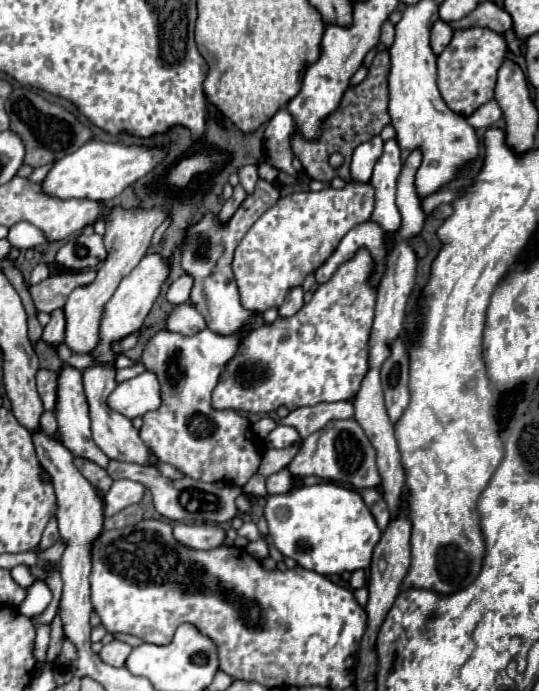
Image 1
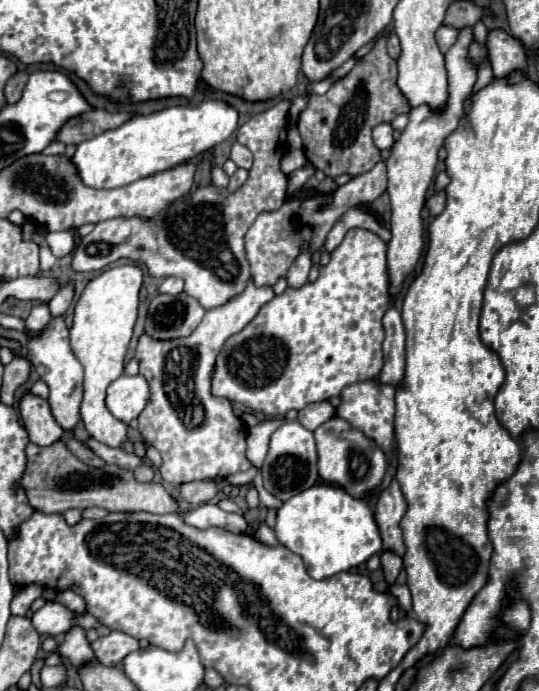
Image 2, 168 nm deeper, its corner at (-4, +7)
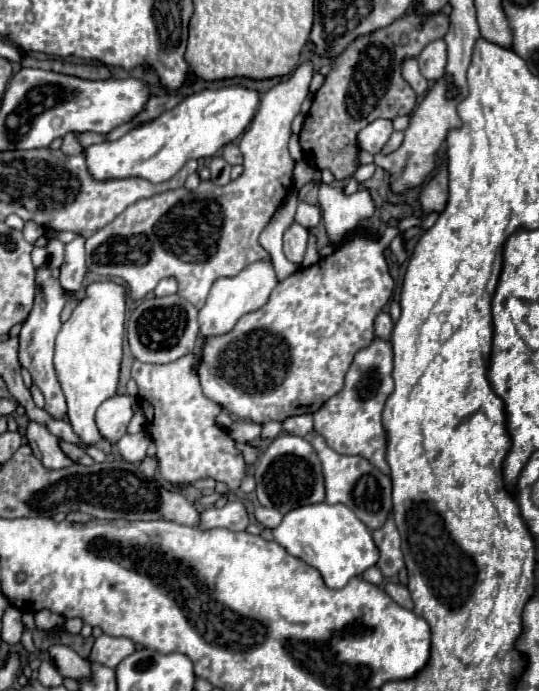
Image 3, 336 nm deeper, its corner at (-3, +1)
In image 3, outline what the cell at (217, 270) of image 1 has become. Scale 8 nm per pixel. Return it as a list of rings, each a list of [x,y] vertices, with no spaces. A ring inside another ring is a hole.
[[[307,61],[297,67],[291,75],[283,77],[271,91],[265,93],[261,105],[243,133],[239,141],[239,149],[243,153],[243,175],[223,187],[213,185],[211,181],[201,181],[201,209],[199,209],[199,193],[187,191],[185,187],[177,191],[167,191],[165,195],[155,195],[153,199],[141,199],[133,207],[127,207],[115,221],[99,229],[85,243],[87,251],[87,269],[97,275],[119,277],[127,283],[133,299],[143,299],[149,291],[157,287],[157,283],[165,277],[175,277],[179,283],[181,297],[201,309],[207,301],[207,295],[213,283],[221,277],[239,275],[249,263],[255,261],[271,261],[271,255],[259,245],[259,233],[265,229],[275,209],[283,203],[293,187],[293,159],[289,155],[287,143],[291,137],[291,121],[299,113],[301,103],[309,93],[309,83],[313,77],[313,65]]]

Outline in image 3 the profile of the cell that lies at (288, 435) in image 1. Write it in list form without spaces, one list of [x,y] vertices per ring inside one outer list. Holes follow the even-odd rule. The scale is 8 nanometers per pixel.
[[[283,433],[275,437],[275,441],[267,447],[263,457],[259,459],[253,477],[257,481],[257,499],[263,507],[273,507],[281,511],[283,515],[289,513],[295,507],[309,505],[309,503],[321,503],[325,499],[325,487],[323,487],[323,473],[321,463],[311,447],[311,443],[303,437]]]

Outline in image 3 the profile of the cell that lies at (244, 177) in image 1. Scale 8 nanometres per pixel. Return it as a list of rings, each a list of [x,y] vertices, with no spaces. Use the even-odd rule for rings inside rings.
[[[229,143],[229,145],[223,147],[223,159],[225,159],[229,165],[241,165],[241,163],[243,163],[243,155],[241,155],[239,147],[233,145],[233,143]]]

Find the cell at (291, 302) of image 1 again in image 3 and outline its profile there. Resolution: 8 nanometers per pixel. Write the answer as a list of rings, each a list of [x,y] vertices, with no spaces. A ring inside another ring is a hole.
[[[293,223],[285,237],[283,237],[283,251],[285,257],[295,263],[295,265],[303,265],[303,257],[305,257],[305,249],[307,249],[307,241],[309,241],[309,231],[297,223]]]

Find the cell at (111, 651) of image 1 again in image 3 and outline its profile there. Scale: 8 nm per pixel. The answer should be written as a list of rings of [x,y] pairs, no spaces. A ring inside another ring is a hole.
[[[101,635],[99,639],[95,639],[89,659],[93,663],[101,663],[105,667],[117,667],[131,653],[135,653],[135,643],[131,639]]]

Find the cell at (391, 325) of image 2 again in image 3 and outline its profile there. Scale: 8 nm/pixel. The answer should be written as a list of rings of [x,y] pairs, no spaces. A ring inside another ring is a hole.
[[[381,311],[381,313],[377,315],[377,319],[375,319],[375,335],[377,335],[379,339],[389,341],[389,339],[391,339],[391,331],[393,331],[393,321],[391,321],[389,313]]]

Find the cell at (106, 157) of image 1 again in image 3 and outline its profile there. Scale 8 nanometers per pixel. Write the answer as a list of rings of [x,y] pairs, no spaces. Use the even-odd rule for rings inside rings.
[[[223,87],[223,89],[205,89],[183,99],[173,109],[165,111],[151,123],[131,129],[117,141],[103,141],[89,145],[85,149],[87,169],[93,179],[129,179],[141,177],[151,183],[161,183],[171,179],[181,171],[189,159],[213,157],[217,151],[235,141],[249,127],[259,105],[259,95],[243,87]]]

